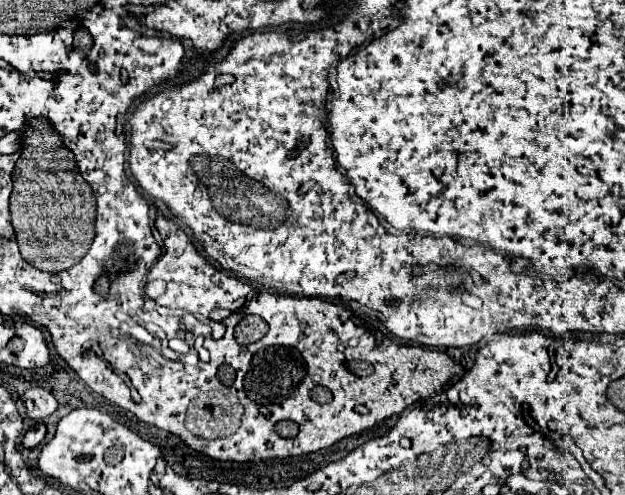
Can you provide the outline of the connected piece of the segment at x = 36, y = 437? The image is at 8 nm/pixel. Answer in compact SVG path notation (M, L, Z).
M37 423L35 427L31 427L31 429L25 433L25 437L23 437L23 447L33 449L33 447L37 447L37 445L43 441L43 437L45 437L45 425L43 425L43 423Z

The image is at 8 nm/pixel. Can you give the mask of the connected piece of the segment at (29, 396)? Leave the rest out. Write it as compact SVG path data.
M43 387L27 389L25 395L23 395L23 401L25 401L25 407L27 407L27 415L35 421L49 417L57 409L57 399L49 391L45 391Z

